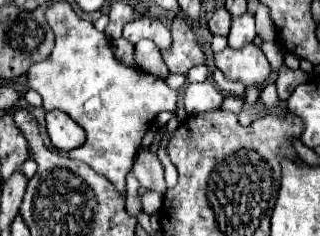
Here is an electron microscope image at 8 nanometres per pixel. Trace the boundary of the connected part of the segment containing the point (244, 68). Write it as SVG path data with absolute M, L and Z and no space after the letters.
M253 43L239 51L231 51L229 47L223 49L215 55L215 67L221 69L229 81L239 81L245 87L263 85L271 75L269 61Z

